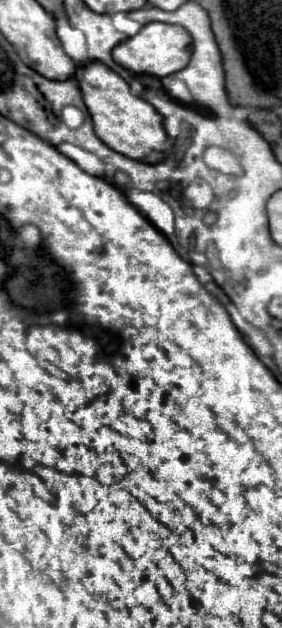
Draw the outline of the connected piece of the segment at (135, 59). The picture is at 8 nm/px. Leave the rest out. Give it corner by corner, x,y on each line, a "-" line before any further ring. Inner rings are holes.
148,23
134,37
128,37
120,45
116,45
114,61
134,73
146,73
162,79
184,69
184,65
188,65
188,53
190,53
190,37
188,33
184,33
184,29
180,29
180,25

